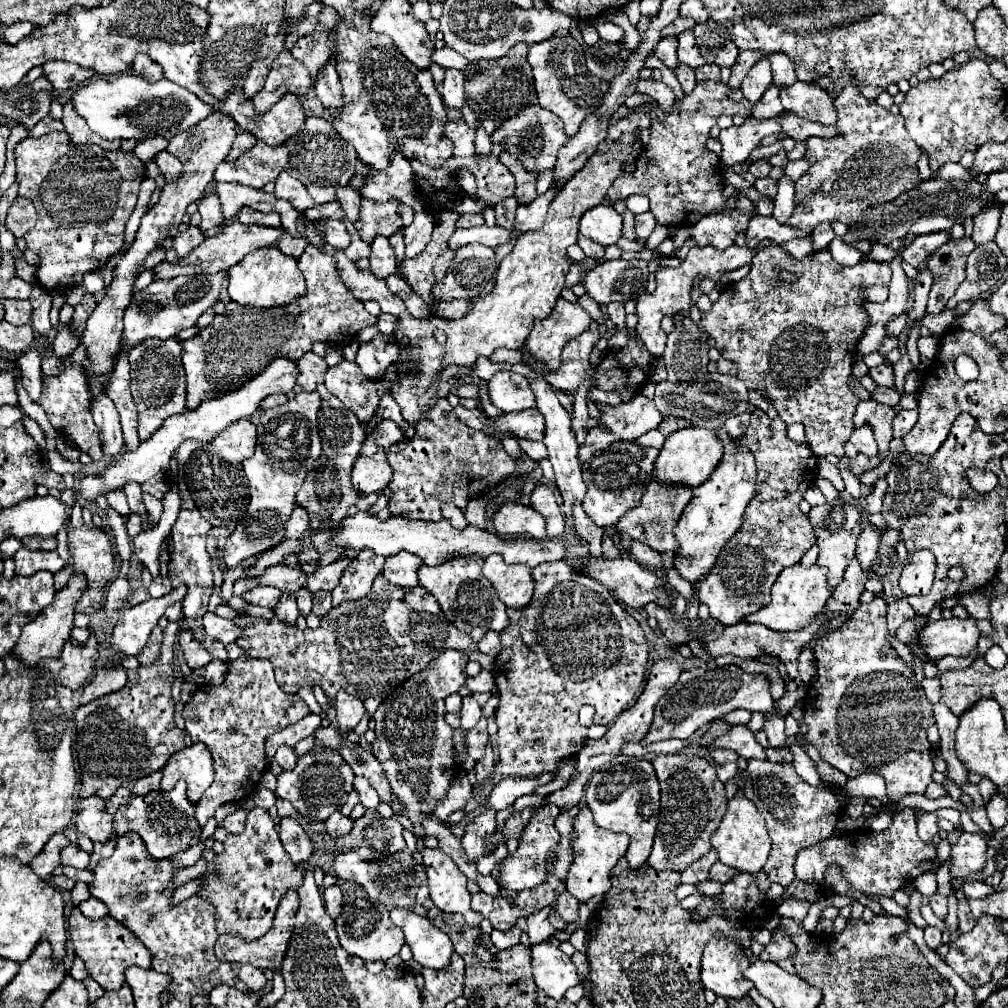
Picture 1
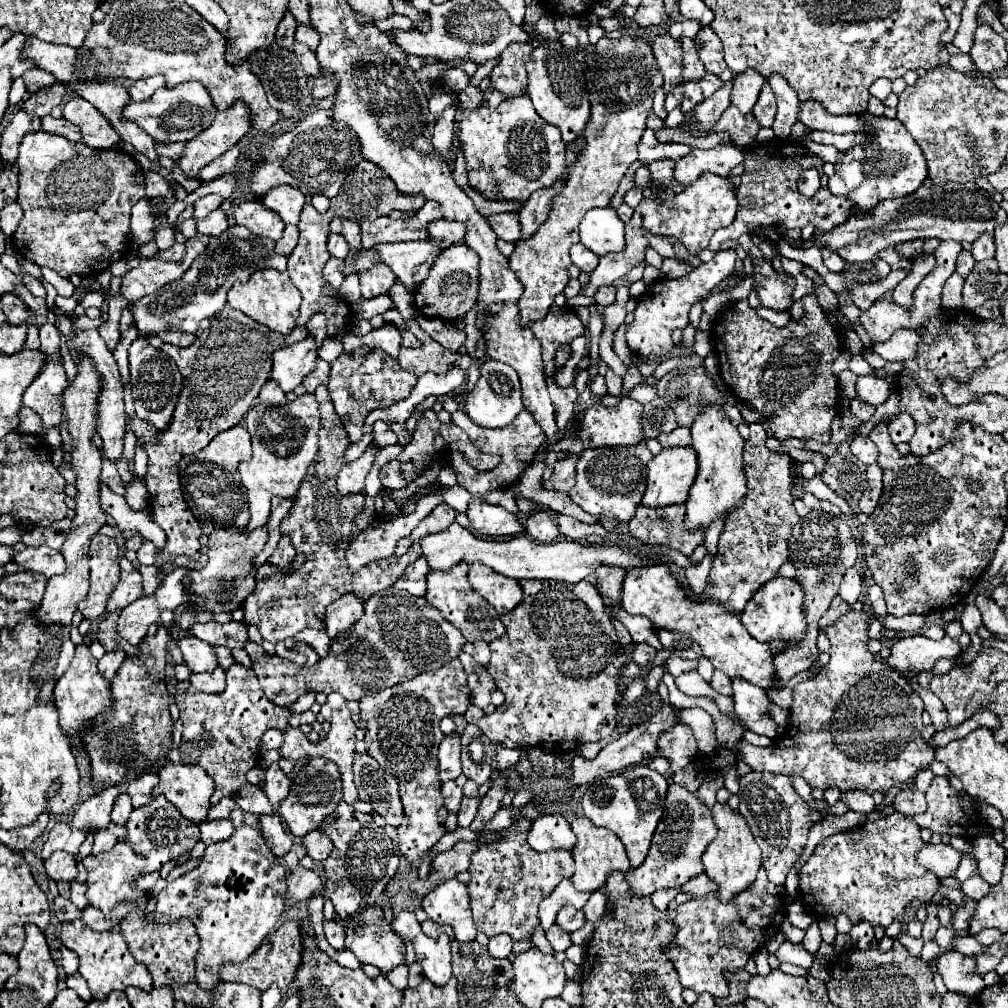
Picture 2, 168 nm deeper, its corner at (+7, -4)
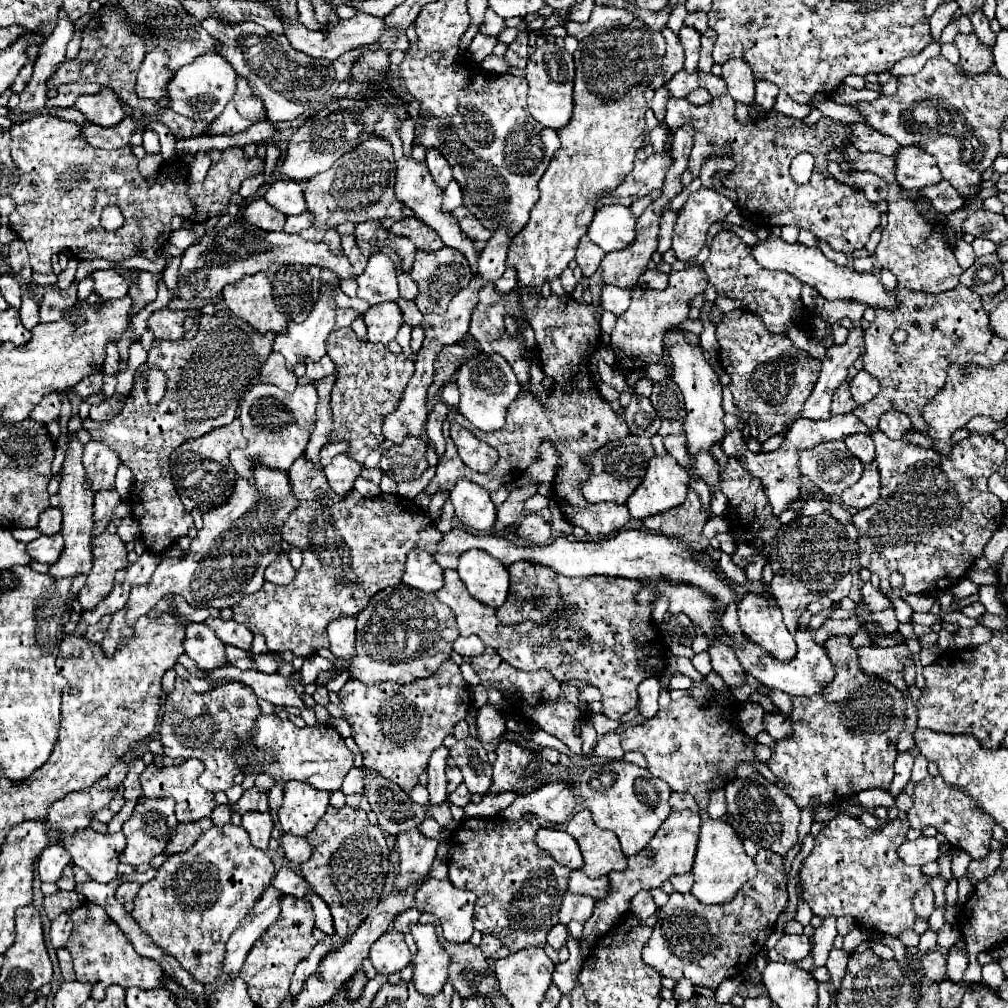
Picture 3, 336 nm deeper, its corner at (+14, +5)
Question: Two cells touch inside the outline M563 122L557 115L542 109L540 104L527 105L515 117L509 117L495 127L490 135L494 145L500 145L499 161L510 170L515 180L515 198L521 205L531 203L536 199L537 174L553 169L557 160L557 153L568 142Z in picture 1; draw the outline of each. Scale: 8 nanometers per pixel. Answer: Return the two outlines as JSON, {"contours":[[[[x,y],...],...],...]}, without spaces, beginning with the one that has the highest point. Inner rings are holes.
{"contours":[[[[540,104],[527,105],[515,117],[509,117],[495,127],[490,135],[494,145],[500,145],[503,151],[511,153],[529,173],[540,174],[553,169],[557,153],[568,142],[563,122],[557,115],[542,109]]],[[[501,151],[498,159],[514,176],[517,202],[521,205],[526,205],[534,201],[536,196],[538,196],[536,192],[537,174],[529,173],[529,170],[524,169],[520,161],[511,153],[507,153],[507,151]]]]}

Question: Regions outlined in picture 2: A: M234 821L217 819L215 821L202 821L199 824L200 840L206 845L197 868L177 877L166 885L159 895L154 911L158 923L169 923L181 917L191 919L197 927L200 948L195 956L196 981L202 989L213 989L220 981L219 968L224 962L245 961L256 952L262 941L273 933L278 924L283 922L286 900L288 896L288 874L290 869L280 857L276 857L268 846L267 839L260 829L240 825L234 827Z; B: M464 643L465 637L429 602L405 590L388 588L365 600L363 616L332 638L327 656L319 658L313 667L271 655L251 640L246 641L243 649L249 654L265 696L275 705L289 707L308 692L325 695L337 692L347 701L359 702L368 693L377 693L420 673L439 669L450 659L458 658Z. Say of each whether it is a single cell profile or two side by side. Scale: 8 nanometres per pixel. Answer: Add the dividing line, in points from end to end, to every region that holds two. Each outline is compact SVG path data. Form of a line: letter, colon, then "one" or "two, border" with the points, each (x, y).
A: two, border (235, 827), (227, 838), (206, 845)
B: one

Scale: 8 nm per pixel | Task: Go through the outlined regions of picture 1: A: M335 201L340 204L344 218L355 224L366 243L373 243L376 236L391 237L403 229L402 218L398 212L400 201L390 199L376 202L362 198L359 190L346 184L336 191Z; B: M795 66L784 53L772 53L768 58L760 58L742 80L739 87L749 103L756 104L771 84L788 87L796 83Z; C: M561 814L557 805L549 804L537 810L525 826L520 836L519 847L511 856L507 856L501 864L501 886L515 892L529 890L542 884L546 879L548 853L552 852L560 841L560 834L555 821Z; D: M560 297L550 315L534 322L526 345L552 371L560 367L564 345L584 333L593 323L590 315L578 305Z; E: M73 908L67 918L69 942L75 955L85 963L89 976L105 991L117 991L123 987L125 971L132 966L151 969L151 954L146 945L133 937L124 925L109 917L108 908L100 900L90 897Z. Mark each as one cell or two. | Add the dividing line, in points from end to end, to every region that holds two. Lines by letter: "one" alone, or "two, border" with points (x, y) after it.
A: two, border (363, 198), (360, 201), (359, 216), (355, 223)
B: two, border (767, 58), (770, 63), (773, 83)
C: one
D: one
E: two, border (79, 907), (80, 911), (90, 919), (107, 916)

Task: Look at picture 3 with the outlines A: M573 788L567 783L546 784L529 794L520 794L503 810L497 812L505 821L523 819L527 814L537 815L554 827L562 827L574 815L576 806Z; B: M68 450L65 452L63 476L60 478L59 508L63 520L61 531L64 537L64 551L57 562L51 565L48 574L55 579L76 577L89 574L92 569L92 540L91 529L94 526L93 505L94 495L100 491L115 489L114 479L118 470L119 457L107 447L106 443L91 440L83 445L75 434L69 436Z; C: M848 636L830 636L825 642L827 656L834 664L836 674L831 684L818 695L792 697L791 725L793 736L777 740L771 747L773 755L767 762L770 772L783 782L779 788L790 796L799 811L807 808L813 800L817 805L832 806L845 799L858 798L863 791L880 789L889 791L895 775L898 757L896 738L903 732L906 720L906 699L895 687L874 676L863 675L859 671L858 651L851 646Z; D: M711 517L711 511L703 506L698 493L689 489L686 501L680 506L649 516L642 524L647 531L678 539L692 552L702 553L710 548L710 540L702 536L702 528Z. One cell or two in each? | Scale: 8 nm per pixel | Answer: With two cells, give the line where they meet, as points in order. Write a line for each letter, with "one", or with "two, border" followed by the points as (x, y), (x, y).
A: one
B: two, border (84, 445), (81, 463), (85, 471), (85, 482), (95, 492)
C: one
D: one

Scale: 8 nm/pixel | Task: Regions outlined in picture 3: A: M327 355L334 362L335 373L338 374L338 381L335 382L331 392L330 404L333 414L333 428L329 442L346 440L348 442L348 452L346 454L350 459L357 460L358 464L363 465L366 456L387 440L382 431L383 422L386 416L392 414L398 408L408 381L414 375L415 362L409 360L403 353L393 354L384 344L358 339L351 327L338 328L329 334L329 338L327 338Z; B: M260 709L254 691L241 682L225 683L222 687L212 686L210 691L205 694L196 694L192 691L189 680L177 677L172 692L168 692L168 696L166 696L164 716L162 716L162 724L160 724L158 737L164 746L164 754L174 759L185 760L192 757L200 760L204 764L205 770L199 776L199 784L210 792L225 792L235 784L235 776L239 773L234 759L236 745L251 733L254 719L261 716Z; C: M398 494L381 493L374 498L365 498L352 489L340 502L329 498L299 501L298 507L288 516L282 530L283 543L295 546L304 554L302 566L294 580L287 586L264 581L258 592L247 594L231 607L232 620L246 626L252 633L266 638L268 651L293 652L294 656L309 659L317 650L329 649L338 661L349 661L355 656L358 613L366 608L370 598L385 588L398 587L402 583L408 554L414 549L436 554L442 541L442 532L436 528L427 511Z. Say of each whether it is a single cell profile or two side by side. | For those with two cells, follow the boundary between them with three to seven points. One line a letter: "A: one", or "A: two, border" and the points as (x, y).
A: one
B: one
C: two, border (356, 618), (352, 616), (337, 618), (327, 627), (326, 633), (329, 648)

